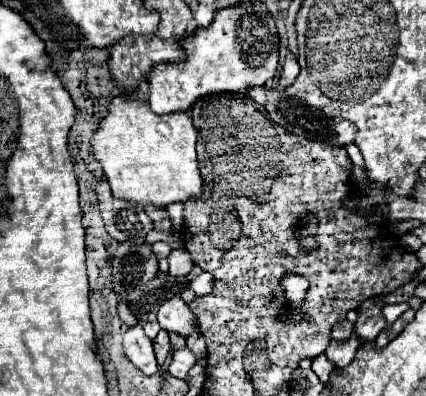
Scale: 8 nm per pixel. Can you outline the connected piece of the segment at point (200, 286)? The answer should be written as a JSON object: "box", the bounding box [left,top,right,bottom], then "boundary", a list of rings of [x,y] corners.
{"box":[190,272,214,296],"boundary":[[[202,272],[200,276],[196,276],[192,282],[190,282],[190,288],[200,296],[202,292],[212,292],[214,288],[214,276],[210,276],[208,272]]]}

